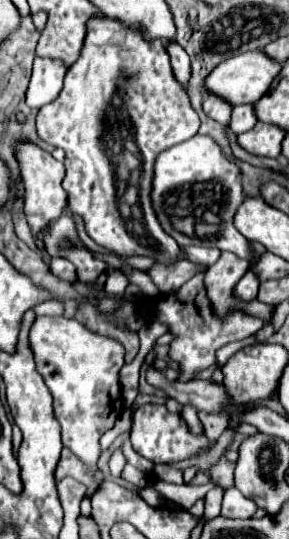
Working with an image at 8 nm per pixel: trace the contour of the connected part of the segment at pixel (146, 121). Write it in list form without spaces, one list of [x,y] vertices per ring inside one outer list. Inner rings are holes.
[[[109,16],[89,18],[81,56],[69,66],[61,94],[37,114],[39,136],[65,150],[63,188],[69,196],[69,208],[85,220],[91,240],[125,258],[149,256],[161,264],[173,264],[179,246],[163,232],[149,204],[153,162],[159,152],[193,138],[197,130],[199,116],[191,108],[185,88],[173,78],[163,42],[147,40],[139,28],[135,30],[135,26],[125,26]],[[117,92],[123,96],[125,112],[117,112],[115,118],[131,118],[141,158],[139,174],[115,174],[103,146],[107,106]]]

